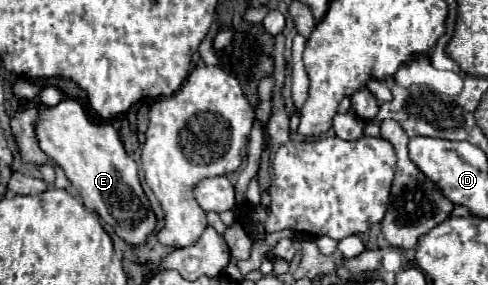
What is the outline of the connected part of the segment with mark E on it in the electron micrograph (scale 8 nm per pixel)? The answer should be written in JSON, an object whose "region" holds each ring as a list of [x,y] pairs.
{"region":[[[66,98],[54,108],[40,106],[36,138],[48,158],[64,168],[88,210],[98,212],[106,224],[112,224],[114,232],[126,244],[140,246],[148,240],[156,226],[156,216],[138,182],[138,166],[126,154],[120,136],[110,122],[94,118],[76,100]]]}

